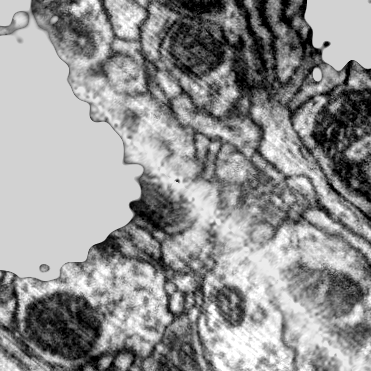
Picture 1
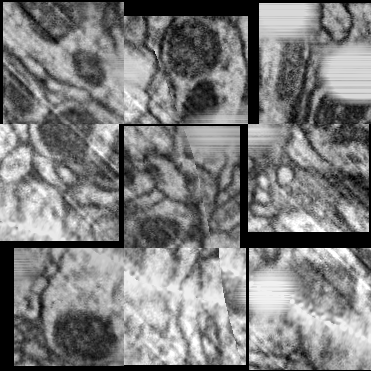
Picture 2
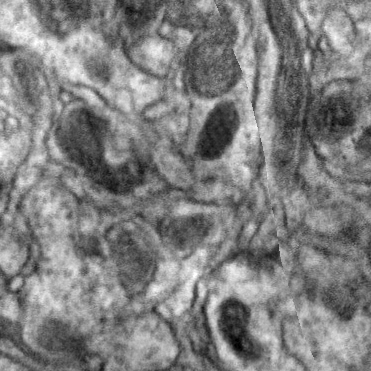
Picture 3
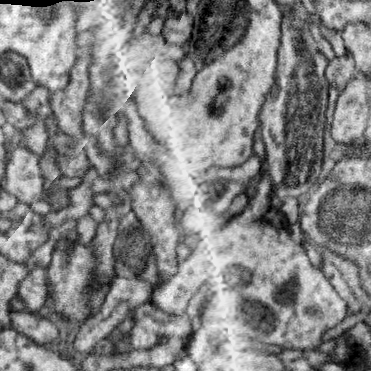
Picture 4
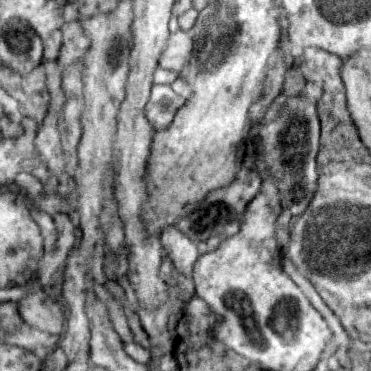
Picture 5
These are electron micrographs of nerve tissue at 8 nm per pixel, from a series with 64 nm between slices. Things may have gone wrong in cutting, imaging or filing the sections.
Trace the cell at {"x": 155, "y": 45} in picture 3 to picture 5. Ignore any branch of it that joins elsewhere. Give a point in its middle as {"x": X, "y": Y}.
{"x": 178, "y": 56}

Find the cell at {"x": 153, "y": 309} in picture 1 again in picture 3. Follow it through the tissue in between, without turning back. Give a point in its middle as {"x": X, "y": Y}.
{"x": 71, "y": 305}

